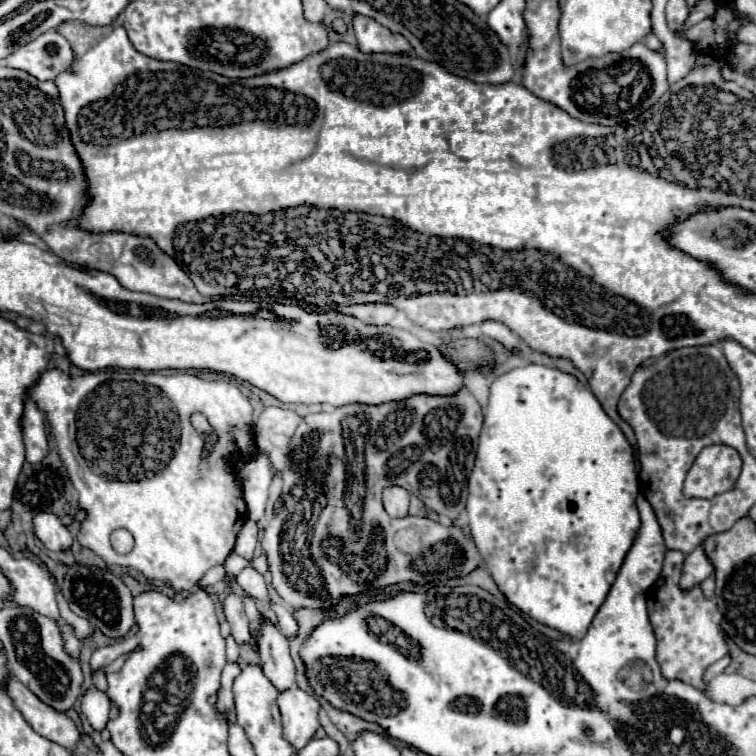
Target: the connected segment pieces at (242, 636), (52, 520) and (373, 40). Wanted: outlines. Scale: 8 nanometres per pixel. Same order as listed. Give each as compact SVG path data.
M230 593L224 601L224 613L226 613L226 619L230 623L230 629L232 629L232 637L236 639L238 645L244 645L250 641L250 633L248 633L248 617L244 613L244 607L242 607L242 597L236 595L236 593Z
M38 513L34 517L34 531L42 545L50 551L68 551L72 545L70 531L52 513Z
M354 15L352 27L358 39L358 47L364 53L406 53L412 49L404 35L392 33L372 17Z

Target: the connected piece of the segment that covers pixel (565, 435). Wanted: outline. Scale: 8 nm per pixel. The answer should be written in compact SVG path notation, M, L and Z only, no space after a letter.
M530 363L526 367L516 367L510 371L504 371L496 375L494 383L490 385L490 403L484 415L484 427L480 433L480 445L476 451L476 463L472 469L472 475L468 479L468 501L466 501L466 511L470 519L470 529L472 529L472 539L478 549L478 553L484 559L486 569L490 571L494 583L498 589L506 595L506 599L516 605L520 611L524 611L528 617L534 621L548 625L564 635L570 635L574 639L582 639L586 635L586 629L604 603L622 563L626 553L630 551L636 533L640 529L640 515L636 509L636 495L638 495L638 479L634 471L634 455L632 447L626 441L624 433L620 427L604 413L600 401L592 395L592 391L580 383L574 375L564 373L554 367Z

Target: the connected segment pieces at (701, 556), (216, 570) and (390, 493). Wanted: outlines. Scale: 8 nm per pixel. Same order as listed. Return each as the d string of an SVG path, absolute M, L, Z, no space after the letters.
M702 545L696 547L690 555L686 555L684 569L682 569L682 579L680 579L680 589L688 591L692 587L698 587L704 579L714 575L714 567L710 559L706 557Z
M216 565L216 567L212 567L210 571L206 571L206 573L204 573L204 577L198 581L198 587L214 585L214 583L218 583L224 575L226 575L226 573L224 573L224 567L222 567L222 565Z
M400 487L384 489L384 509L390 517L406 517L410 505L410 493Z

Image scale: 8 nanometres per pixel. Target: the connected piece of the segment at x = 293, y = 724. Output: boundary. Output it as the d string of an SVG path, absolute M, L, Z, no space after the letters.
M288 689L278 695L278 707L282 713L282 735L296 751L300 751L320 727L320 705L302 689Z

